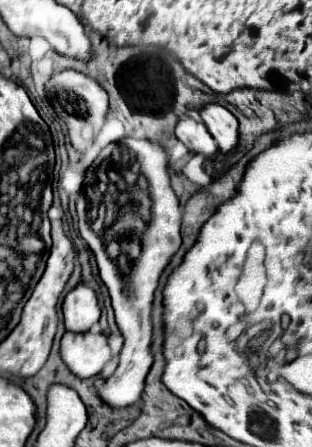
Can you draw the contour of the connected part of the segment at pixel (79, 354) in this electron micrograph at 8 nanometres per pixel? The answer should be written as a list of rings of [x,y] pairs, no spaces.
[[[93,329],[89,333],[65,333],[61,339],[61,359],[79,379],[89,379],[101,373],[111,361],[107,337]]]

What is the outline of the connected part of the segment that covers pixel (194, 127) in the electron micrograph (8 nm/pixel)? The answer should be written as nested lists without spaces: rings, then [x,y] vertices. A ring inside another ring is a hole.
[[[193,117],[179,119],[175,135],[191,153],[201,153],[205,157],[211,157],[217,151],[217,143],[213,141],[211,133],[205,129],[205,123],[199,119]]]

